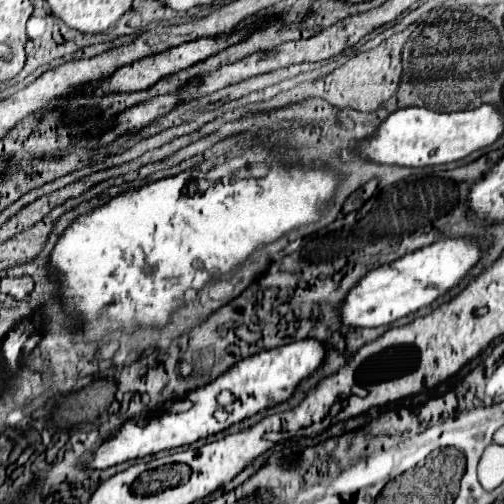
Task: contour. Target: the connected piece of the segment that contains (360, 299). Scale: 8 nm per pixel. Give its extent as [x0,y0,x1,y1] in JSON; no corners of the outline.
[340,238,486,328]

